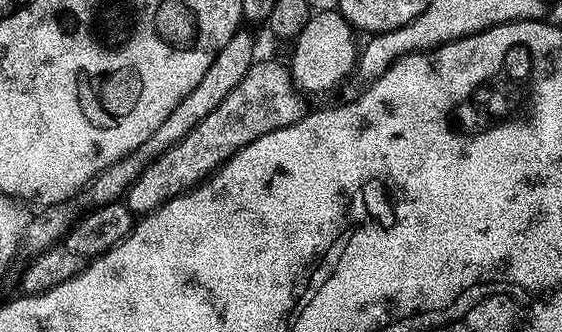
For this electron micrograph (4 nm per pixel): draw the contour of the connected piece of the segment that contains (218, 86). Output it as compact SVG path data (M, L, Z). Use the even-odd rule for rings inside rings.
M241 27L234 33L225 47L214 57L213 63L210 64L204 78L201 79L197 87L173 109L172 114L165 119L164 123L157 127L157 131L150 136L146 143L145 149L146 152L149 151L148 154L158 155L179 142L196 126L197 122L209 115L209 112L215 110L221 101L229 95L229 91L233 91L233 88L237 87L241 79L245 77L255 61L255 55L253 55L255 39L252 33L246 29Z

